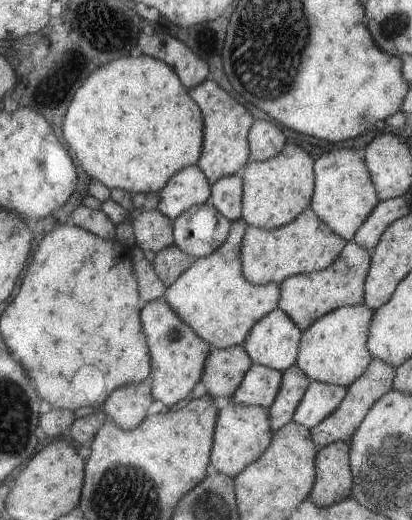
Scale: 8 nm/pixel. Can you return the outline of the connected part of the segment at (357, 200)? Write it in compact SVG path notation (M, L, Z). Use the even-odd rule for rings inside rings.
M342 148L325 151L314 160L312 168L314 190L308 207L333 233L345 241L352 241L356 229L379 201L360 150Z

